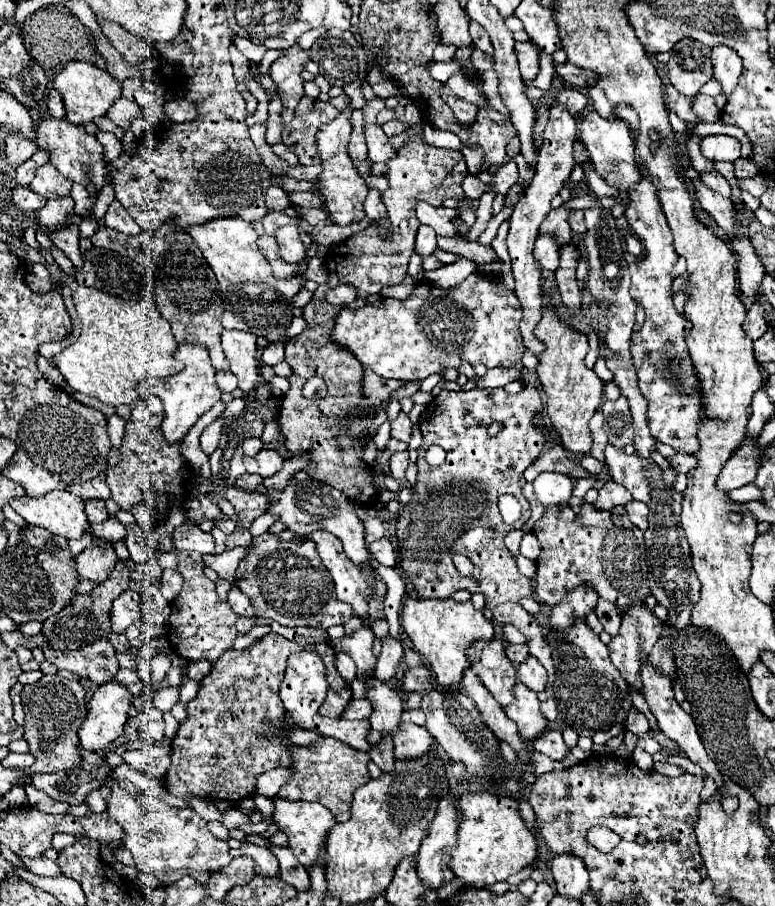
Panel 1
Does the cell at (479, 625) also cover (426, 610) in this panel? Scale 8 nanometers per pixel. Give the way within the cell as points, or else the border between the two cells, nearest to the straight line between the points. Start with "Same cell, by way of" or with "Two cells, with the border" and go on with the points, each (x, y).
Same cell, by way of (442, 633)

